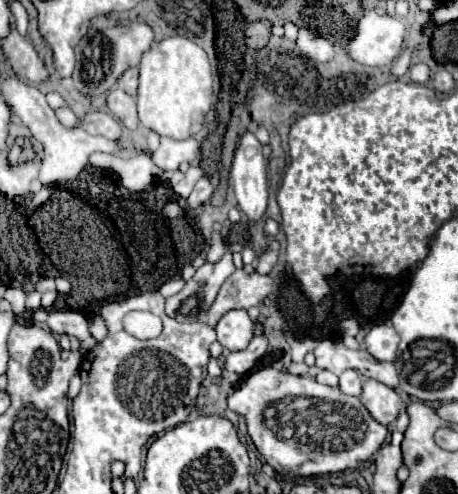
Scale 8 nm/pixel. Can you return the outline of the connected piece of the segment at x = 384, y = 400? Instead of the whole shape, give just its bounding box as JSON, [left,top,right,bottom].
[360,380,402,426]

